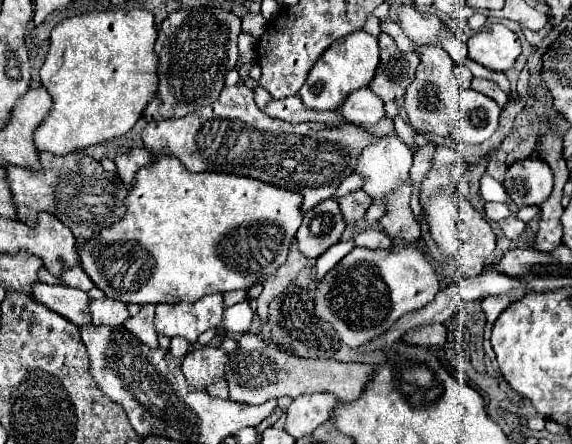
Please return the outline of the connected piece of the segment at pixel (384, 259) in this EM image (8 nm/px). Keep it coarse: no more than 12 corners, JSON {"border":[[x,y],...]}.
{"border":[[353,248],[315,310],[359,348],[427,306],[441,278],[419,248]]}

